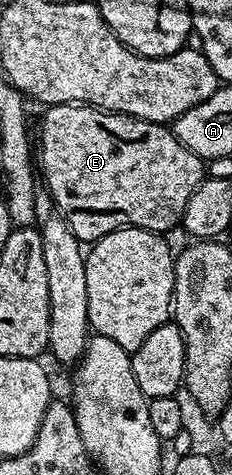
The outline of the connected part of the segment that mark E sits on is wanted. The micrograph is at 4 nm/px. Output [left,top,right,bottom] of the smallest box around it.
[36,105,204,243]

